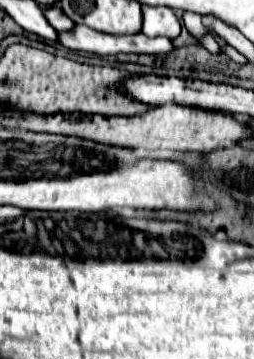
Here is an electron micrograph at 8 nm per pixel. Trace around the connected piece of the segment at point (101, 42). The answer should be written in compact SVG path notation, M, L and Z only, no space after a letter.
M74 25L72 31L58 33L58 41L74 51L88 51L98 55L116 53L168 53L174 49L168 37L146 37L144 33L132 35L110 35L90 29L88 25Z

